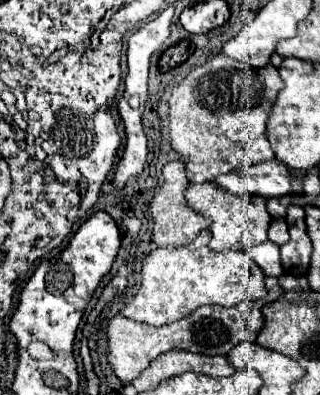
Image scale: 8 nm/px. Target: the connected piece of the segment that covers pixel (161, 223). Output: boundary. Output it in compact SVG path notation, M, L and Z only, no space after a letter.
M184 161L166 163L162 169L162 175L164 175L164 185L150 201L150 211L154 215L154 237L152 239L158 247L180 247L180 245L190 243L202 229L206 229L208 219L204 219L204 215L196 215L196 211L192 211L188 203L184 203L184 191L190 185Z

